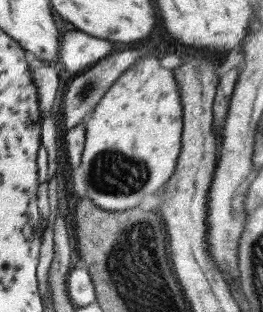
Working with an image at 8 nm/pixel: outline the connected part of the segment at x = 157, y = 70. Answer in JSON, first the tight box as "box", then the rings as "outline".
{"box":[80,57,182,211],"outline":[[[140,57],[140,61],[136,65],[132,65],[128,71],[124,71],[114,83],[112,87],[104,93],[104,97],[98,101],[94,109],[86,116],[84,121],[84,143],[80,158],[80,169],[82,169],[82,181],[86,187],[87,198],[93,205],[105,211],[124,211],[129,208],[136,207],[141,200],[151,194],[157,194],[170,179],[176,167],[176,157],[180,151],[180,131],[182,131],[182,109],[180,109],[181,101],[178,97],[178,87],[174,81],[174,75],[168,69],[162,69],[158,65],[158,61],[154,57]]]}

